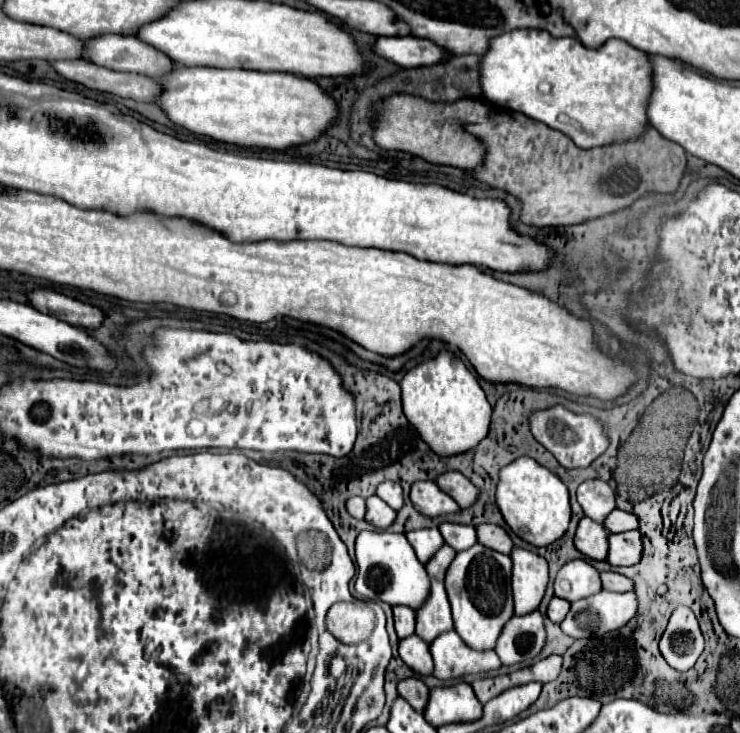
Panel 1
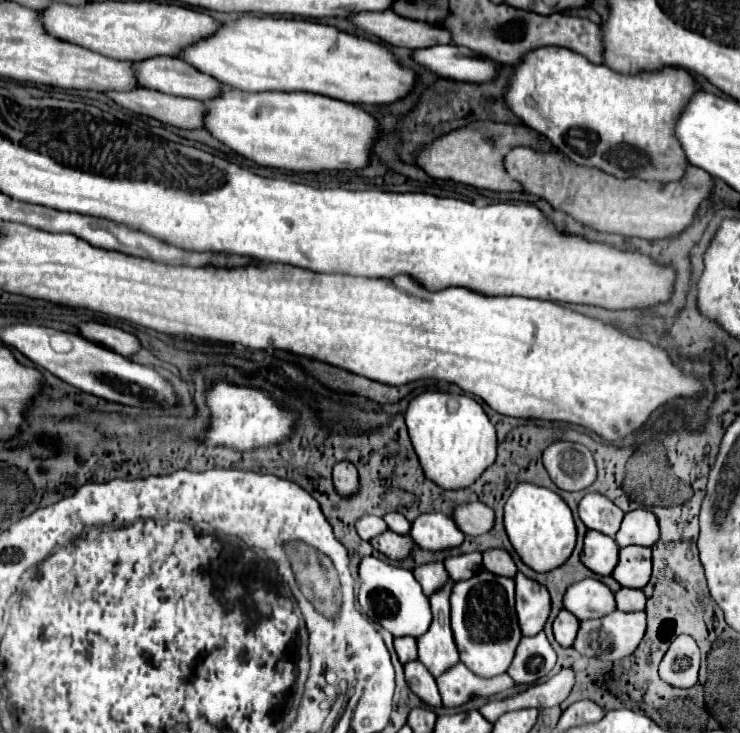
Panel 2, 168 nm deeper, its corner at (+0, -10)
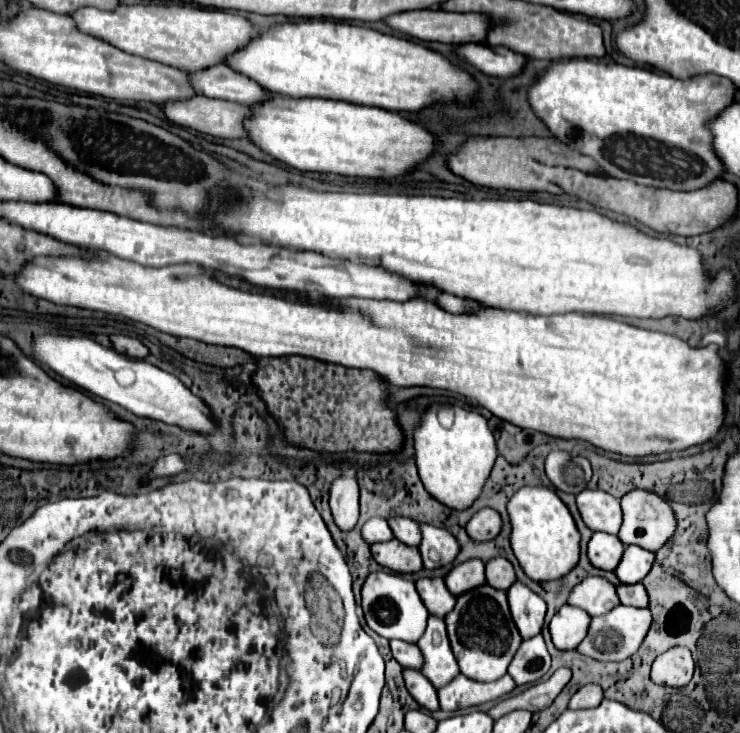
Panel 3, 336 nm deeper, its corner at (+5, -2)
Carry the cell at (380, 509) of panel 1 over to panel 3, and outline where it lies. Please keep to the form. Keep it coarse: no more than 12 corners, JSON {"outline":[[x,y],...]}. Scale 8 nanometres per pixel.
{"outline":[[398,538],[374,542],[374,560],[396,572],[422,568],[418,548]]}

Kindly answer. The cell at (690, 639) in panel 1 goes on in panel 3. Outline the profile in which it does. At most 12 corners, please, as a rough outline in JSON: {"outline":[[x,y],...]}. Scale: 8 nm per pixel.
{"outline":[[674,646],[652,664],[652,682],[686,686],[694,660]]}

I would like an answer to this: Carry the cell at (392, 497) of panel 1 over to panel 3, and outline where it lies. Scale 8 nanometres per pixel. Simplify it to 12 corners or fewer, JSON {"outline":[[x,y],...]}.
{"outline":[[404,516],[388,518],[400,542],[420,544],[420,526]]}

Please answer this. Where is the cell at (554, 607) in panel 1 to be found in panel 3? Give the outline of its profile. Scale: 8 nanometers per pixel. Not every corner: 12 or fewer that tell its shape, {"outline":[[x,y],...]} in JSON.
{"outline":[[562,606],[550,620],[552,642],[574,650],[588,630],[590,616]]}

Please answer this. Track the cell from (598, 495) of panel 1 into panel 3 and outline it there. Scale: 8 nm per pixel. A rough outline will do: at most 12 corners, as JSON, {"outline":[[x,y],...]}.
{"outline":[[586,488],[576,496],[592,532],[618,534],[620,502],[604,490]]}

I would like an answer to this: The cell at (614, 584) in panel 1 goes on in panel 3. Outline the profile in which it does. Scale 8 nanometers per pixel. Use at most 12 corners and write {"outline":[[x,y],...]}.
{"outline":[[620,584],[618,598],[626,606],[646,608],[644,584]]}

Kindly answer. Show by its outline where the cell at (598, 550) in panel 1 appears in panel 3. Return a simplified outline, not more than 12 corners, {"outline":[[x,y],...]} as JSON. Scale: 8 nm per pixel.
{"outline":[[594,532],[588,558],[596,568],[614,570],[624,546],[618,536]]}

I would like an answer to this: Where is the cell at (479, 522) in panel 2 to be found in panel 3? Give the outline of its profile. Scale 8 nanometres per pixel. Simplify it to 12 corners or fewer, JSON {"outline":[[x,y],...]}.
{"outline":[[478,510],[466,524],[472,540],[492,540],[502,528],[500,514]]}

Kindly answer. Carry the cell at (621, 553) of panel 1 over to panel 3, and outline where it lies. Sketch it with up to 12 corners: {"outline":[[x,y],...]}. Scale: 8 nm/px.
{"outline":[[626,546],[614,574],[638,584],[650,572],[654,552]]}

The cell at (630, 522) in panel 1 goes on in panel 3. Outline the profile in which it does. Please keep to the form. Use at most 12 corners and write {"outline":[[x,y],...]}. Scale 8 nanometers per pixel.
{"outline":[[648,490],[622,498],[618,538],[656,552],[676,520],[662,496]]}

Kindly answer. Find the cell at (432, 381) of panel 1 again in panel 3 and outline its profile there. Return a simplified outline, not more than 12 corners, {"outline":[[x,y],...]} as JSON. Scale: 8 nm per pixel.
{"outline":[[436,404],[414,428],[424,488],[468,508],[498,456],[482,414],[456,406],[452,428]]}

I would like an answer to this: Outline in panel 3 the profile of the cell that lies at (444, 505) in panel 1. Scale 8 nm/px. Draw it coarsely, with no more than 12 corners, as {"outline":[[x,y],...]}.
{"outline":[[422,522],[424,568],[452,564],[460,544],[448,530]]}

